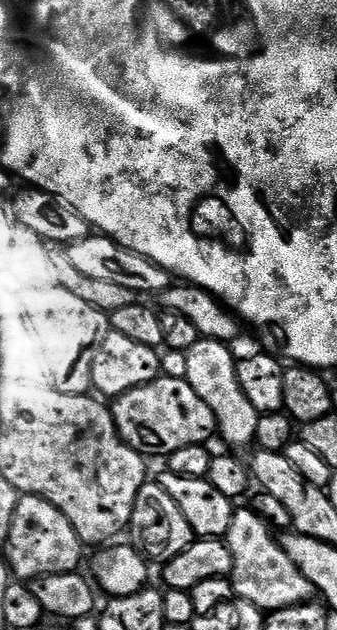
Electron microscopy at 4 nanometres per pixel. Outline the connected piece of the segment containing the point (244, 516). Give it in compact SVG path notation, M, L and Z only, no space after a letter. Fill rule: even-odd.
M238 507L231 518L231 526L223 538L228 544L233 558L233 594L238 600L246 600L268 614L296 604L304 604L314 599L315 593L311 582L299 574L295 562L287 558L281 548L280 539L274 529L252 507Z

